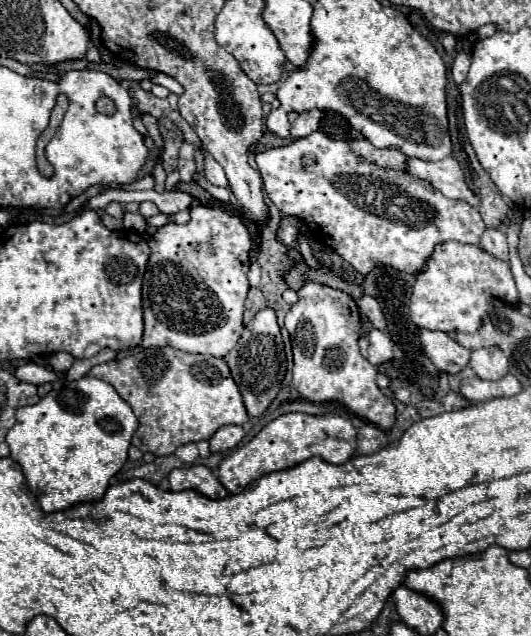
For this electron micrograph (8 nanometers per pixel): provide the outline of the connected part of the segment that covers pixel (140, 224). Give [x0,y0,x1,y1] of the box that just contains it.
[123,211,147,233]

